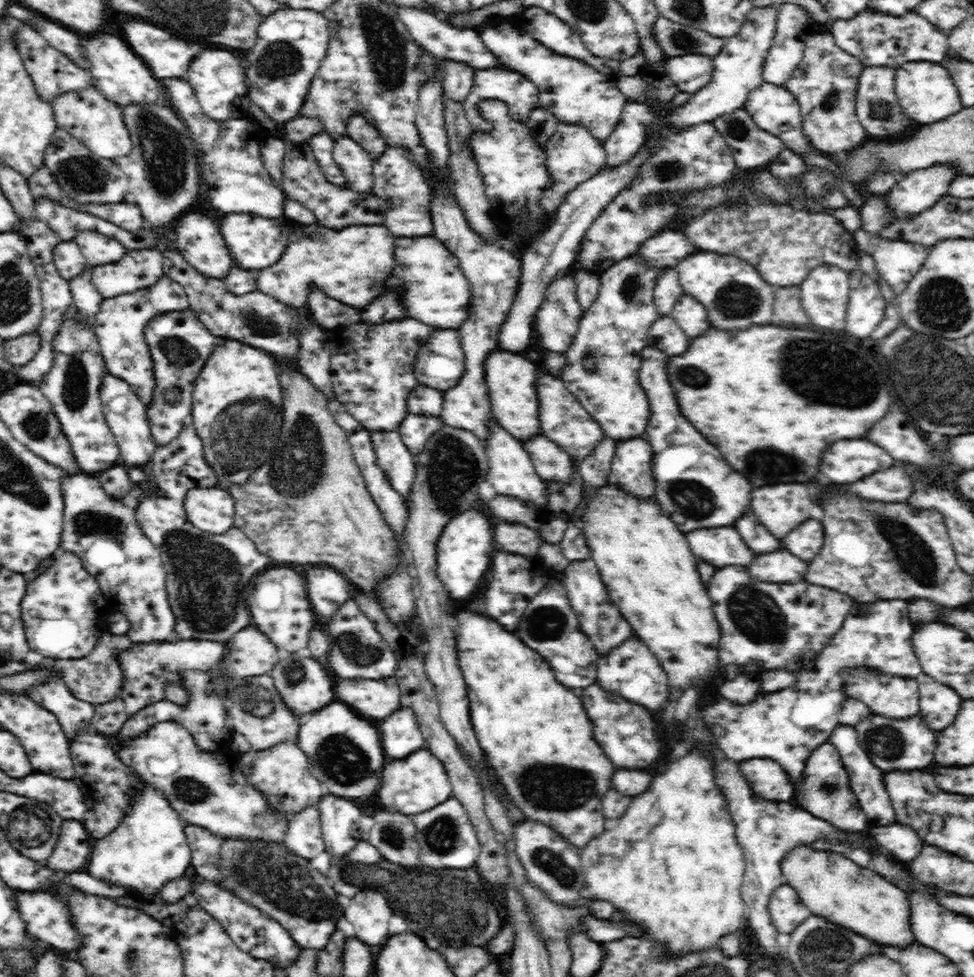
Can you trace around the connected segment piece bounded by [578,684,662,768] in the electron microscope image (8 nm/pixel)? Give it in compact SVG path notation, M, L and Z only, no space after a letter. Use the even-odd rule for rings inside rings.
M588 686L580 690L582 698L586 698L586 712L594 718L594 736L598 734L598 744L604 754L620 768L646 768L656 762L662 754L662 742L656 740L656 726L650 710L642 706L630 706L630 702L622 702L622 698L614 698L614 694L602 694L598 686Z

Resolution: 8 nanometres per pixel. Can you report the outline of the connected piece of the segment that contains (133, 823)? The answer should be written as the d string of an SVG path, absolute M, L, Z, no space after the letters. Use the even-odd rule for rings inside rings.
M140 780L140 783L142 783L140 788L132 789L130 806L128 810L123 810L115 830L106 838L96 840L96 844L92 847L89 864L84 870L94 878L120 883L124 888L135 890L140 894L156 894L161 892L164 883L174 878L183 878L191 871L191 850L186 841L185 832L188 822L174 810L162 792L151 784L146 784L144 780Z

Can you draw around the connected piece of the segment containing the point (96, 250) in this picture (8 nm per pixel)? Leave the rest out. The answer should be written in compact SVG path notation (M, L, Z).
M80 230L72 239L86 257L91 267L102 266L103 263L115 262L127 251L121 242L98 231Z

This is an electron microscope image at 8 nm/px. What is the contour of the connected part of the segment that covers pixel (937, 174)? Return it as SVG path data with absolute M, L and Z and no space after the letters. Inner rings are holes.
M932 166L928 170L912 172L888 191L888 196L894 196L890 198L890 207L900 217L909 217L926 210L927 207L934 206L942 194L946 194L950 182L956 176L958 172L946 166Z

